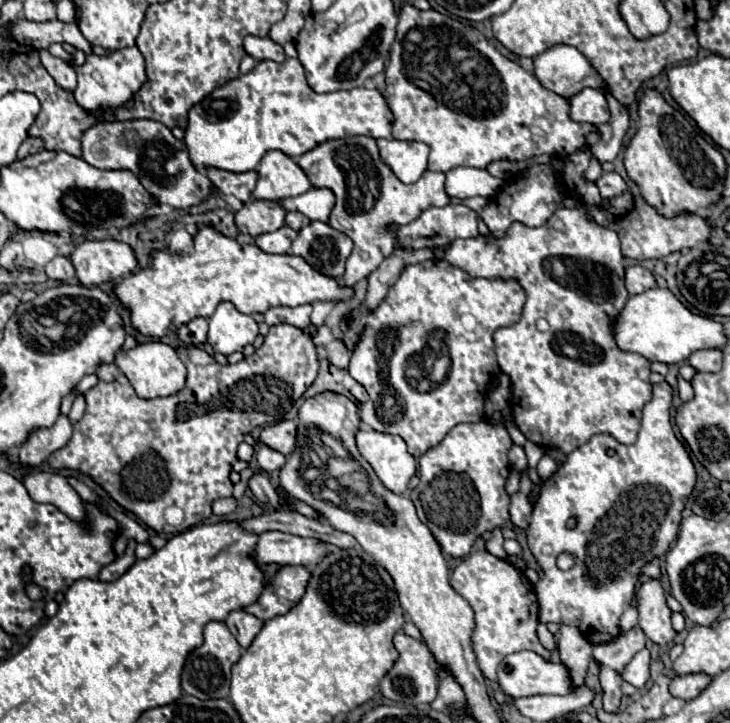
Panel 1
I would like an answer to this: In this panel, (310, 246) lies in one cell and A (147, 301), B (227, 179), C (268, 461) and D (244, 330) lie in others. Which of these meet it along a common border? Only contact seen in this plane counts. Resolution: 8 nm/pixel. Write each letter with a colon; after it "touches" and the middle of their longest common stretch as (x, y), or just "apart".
A: touches (313, 267)
B: apart
C: apart
D: apart

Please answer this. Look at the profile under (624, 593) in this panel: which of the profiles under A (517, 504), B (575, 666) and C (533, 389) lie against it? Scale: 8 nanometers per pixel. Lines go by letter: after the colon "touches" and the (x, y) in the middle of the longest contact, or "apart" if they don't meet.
A: touches (530, 516)
B: touches (579, 631)
C: touches (615, 437)

